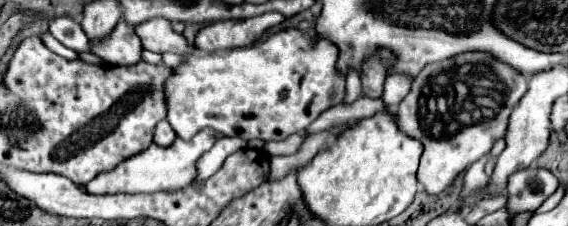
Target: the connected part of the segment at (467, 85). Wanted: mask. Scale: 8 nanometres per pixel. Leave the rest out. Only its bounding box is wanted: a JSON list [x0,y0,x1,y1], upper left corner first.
[397,51,525,195]

